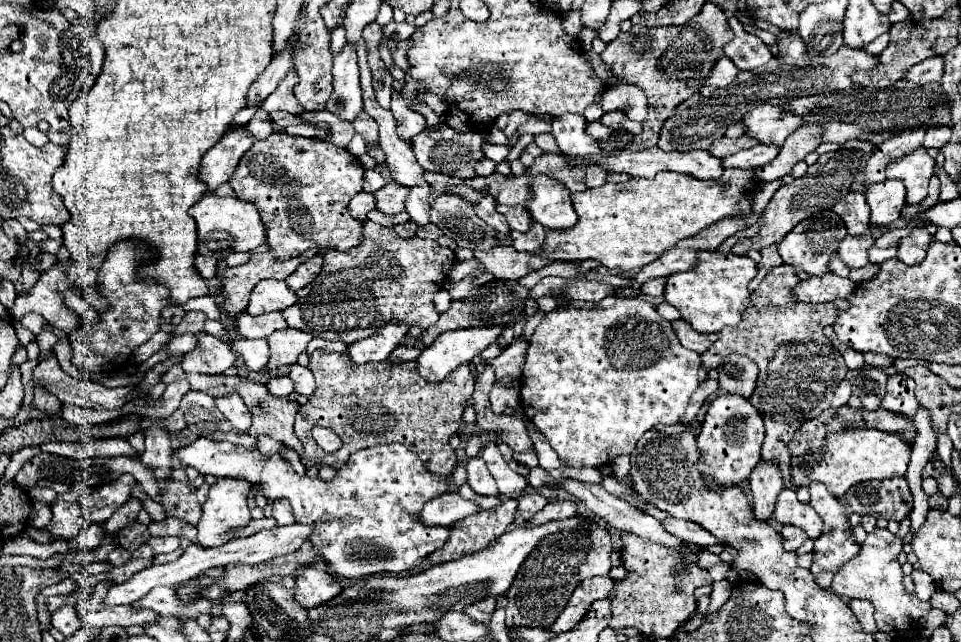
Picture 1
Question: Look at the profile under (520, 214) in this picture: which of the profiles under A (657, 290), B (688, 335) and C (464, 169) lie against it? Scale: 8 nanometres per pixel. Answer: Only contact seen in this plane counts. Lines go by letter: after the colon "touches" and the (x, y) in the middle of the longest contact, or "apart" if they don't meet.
A: apart
B: apart
C: apart

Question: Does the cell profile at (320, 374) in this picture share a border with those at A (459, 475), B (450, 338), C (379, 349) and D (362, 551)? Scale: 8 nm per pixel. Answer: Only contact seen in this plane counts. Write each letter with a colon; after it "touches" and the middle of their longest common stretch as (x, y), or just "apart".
A: touches (454, 469)
B: touches (432, 381)
C: touches (362, 363)
D: touches (406, 448)

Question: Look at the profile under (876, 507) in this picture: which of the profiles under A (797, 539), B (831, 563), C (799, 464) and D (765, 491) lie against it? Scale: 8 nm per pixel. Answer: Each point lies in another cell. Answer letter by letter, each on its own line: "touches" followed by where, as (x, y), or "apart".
A: apart
B: touches (845, 505)
C: touches (871, 480)
D: apart

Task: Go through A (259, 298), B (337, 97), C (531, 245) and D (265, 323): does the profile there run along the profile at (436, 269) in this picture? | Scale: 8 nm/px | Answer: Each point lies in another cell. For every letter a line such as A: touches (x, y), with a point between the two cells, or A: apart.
A: touches (292, 304)
B: apart
C: apart
D: touches (285, 320)

